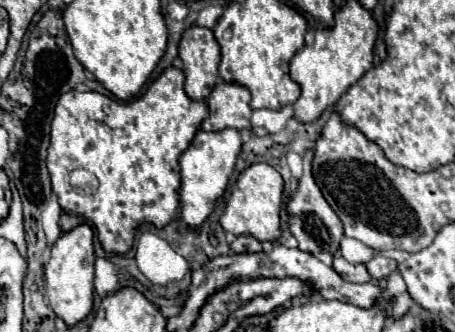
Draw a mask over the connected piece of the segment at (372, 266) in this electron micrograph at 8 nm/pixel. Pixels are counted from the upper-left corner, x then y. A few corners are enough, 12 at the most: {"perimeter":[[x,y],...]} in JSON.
{"perimeter":[[374,255],[366,263],[372,279],[396,273],[396,261]]}

